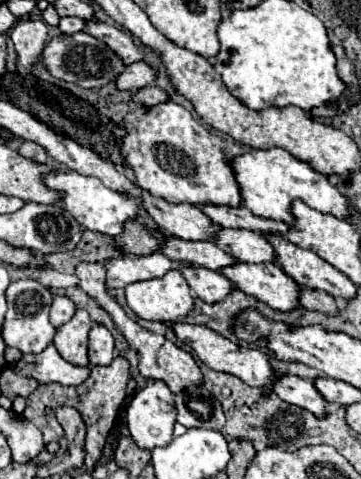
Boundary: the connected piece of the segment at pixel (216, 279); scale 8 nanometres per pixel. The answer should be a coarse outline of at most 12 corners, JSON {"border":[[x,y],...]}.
{"border":[[186,266],[180,272],[204,302],[218,302],[232,282],[216,270]]}

